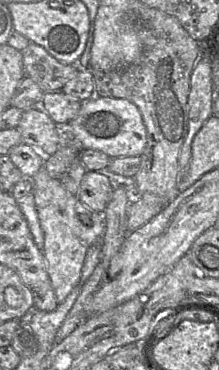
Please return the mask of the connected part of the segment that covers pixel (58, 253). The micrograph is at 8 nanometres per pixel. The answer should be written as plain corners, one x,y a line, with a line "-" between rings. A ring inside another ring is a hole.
44,165
32,177
32,181
35,207
40,226
44,234
43,255
47,265
47,273
50,284
54,290
57,303
60,304
78,284
88,248
96,242
101,242
102,250
103,234
106,229
105,220
103,213
98,213
87,208
81,203
78,197
69,193
58,179
52,178
48,174

